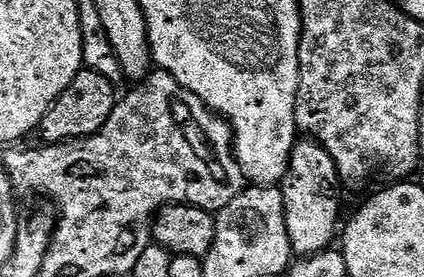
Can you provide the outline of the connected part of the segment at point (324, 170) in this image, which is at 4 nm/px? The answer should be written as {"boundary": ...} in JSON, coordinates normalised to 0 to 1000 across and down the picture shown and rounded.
{"boundary":[[[741,505],[700,509],[698,531],[689,538],[679,617],[658,682],[670,711],[675,838],[684,852],[691,921],[729,931],[736,917],[776,899],[807,830],[807,661],[788,578],[778,578],[778,549],[769,549],[769,534],[759,534]]]}

